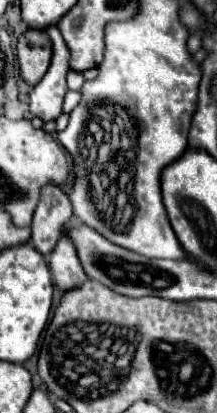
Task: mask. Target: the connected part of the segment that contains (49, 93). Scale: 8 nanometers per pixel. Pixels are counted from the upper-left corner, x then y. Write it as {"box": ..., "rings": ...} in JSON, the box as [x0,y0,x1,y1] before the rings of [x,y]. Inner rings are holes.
{"box":[29,28,69,122],"rings":[[[53,28],[45,30],[53,40],[53,60],[47,74],[29,94],[29,110],[33,116],[39,116],[43,122],[57,120],[63,106],[63,96],[67,92],[67,72],[69,72],[69,50],[61,38],[61,32]]]}

